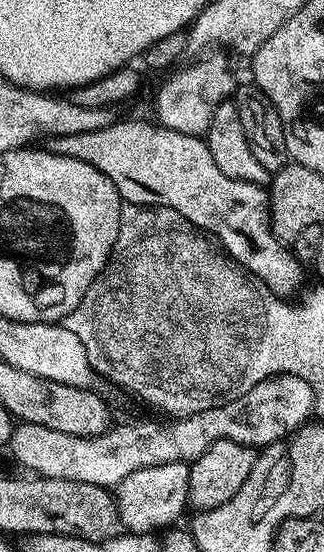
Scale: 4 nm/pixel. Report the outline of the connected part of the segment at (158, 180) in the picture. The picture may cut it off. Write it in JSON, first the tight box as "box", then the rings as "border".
{"box":[48,119,301,297],"border":[[[126,119],[123,123],[112,121],[104,129],[92,133],[49,140],[48,147],[58,155],[76,157],[92,165],[92,169],[100,169],[100,173],[116,185],[118,196],[126,203],[176,209],[176,213],[192,221],[192,225],[213,236],[227,255],[260,277],[260,281],[279,297],[290,297],[301,285],[299,256],[270,227],[267,188],[248,181],[236,181],[236,177],[223,173],[216,161],[212,161],[205,138],[180,133],[154,121],[145,123],[142,119]]]}

